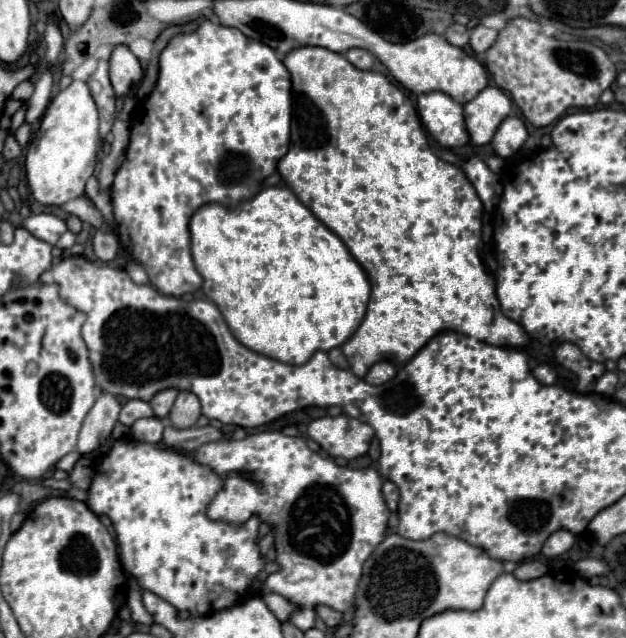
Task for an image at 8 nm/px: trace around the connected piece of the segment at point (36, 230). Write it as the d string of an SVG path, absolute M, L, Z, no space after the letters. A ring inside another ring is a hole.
M39 213L39 215L29 215L25 221L19 223L23 229L27 229L33 237L41 239L41 241L47 241L49 245L55 245L55 241L67 231L65 227L65 221L59 219L57 215L45 215L45 213Z

